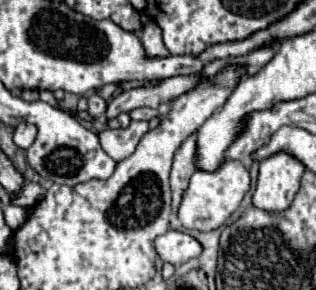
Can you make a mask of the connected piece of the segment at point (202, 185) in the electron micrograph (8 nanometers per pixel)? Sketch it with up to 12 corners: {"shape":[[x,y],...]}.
{"shape":[[234,159],[216,173],[194,171],[178,219],[214,231],[250,191]]}

